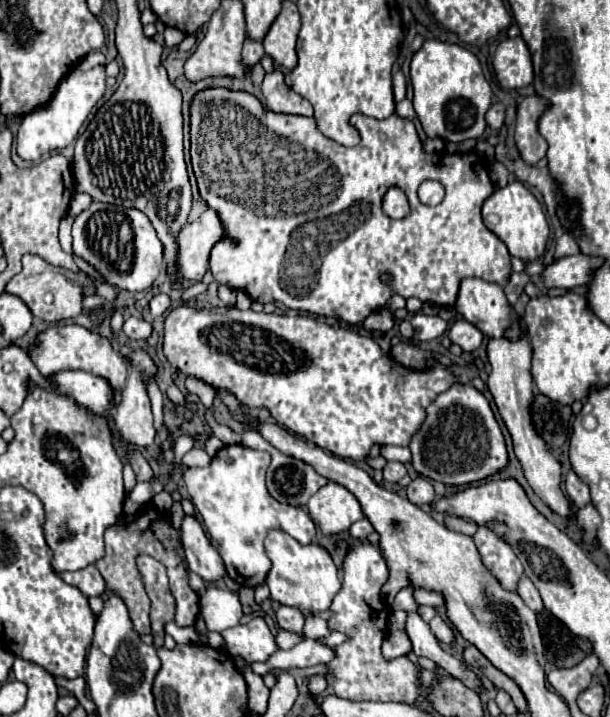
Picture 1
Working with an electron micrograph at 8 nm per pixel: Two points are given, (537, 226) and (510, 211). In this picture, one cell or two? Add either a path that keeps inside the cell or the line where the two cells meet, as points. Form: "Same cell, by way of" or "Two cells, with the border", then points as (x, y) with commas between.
Same cell, by way of (525, 225)

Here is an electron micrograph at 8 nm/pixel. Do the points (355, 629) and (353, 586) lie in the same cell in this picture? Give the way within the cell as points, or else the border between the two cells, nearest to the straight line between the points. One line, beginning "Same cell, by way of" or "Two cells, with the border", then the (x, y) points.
Same cell, by way of (347, 629), (360, 607)

